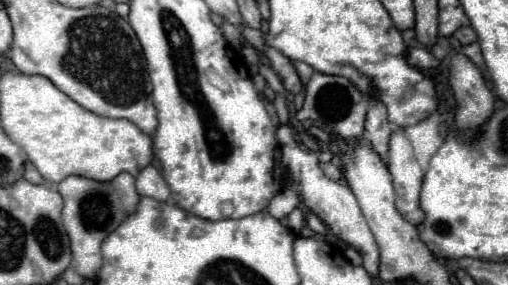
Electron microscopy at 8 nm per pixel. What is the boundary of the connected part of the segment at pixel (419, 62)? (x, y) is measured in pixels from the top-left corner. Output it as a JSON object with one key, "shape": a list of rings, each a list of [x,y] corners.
{"shape":[[[409,48],[407,50],[407,62],[415,68],[433,68],[439,64],[427,48]]]}

